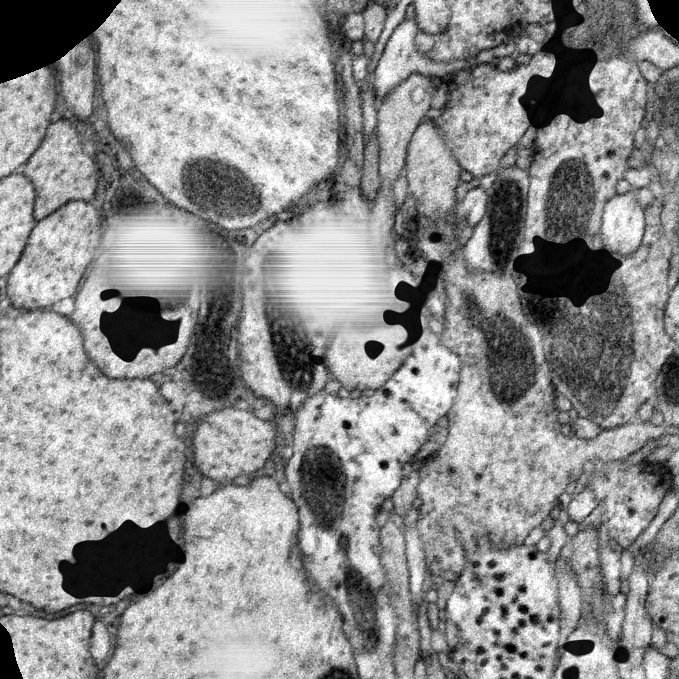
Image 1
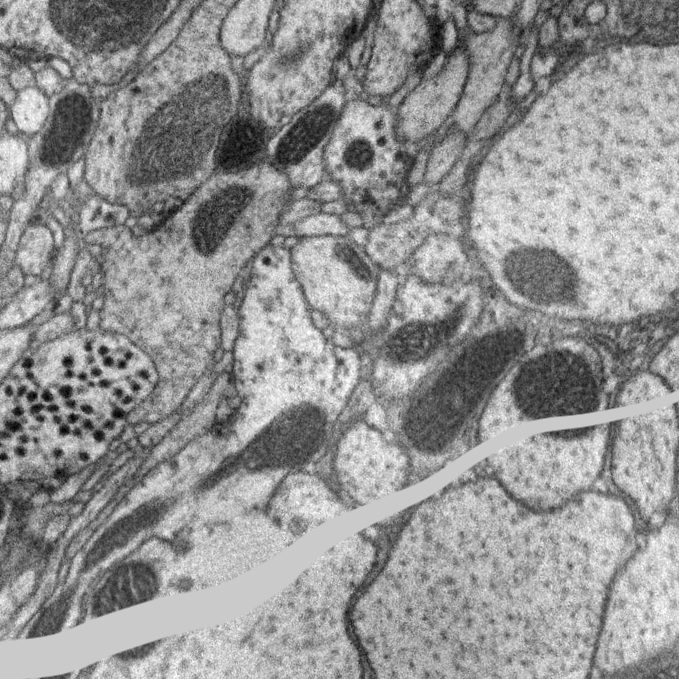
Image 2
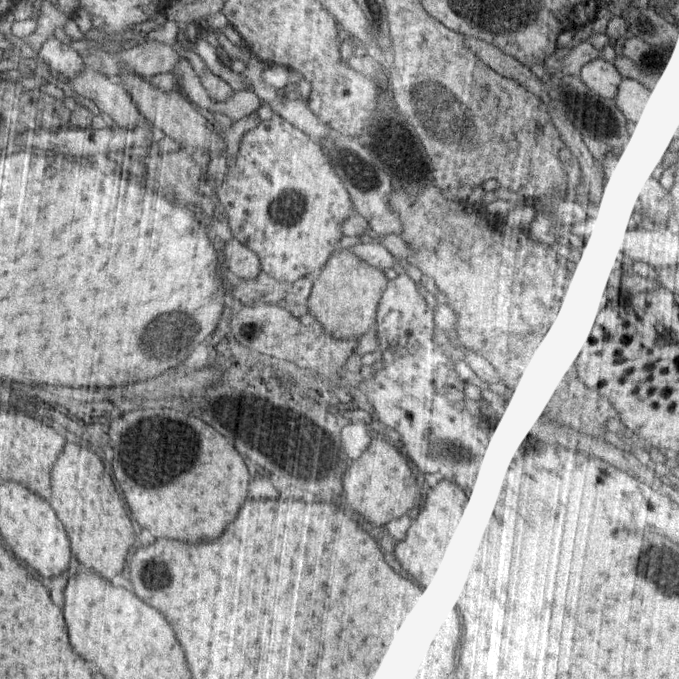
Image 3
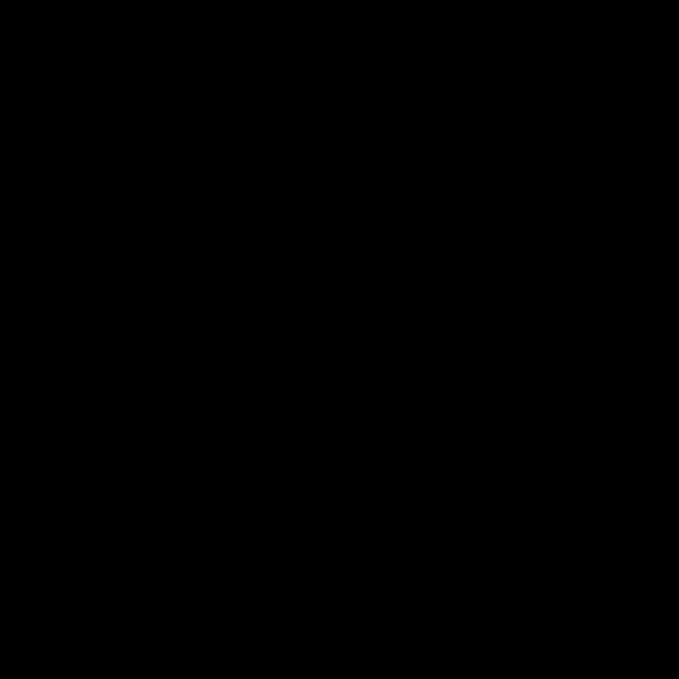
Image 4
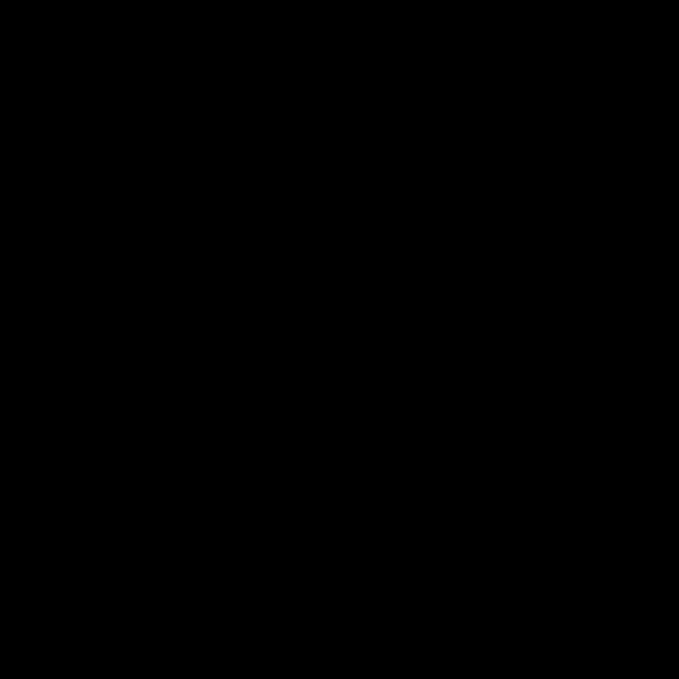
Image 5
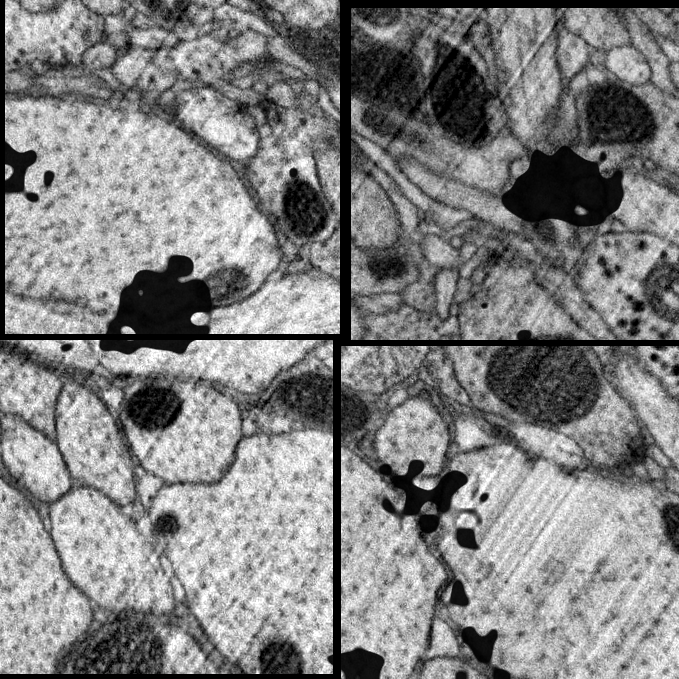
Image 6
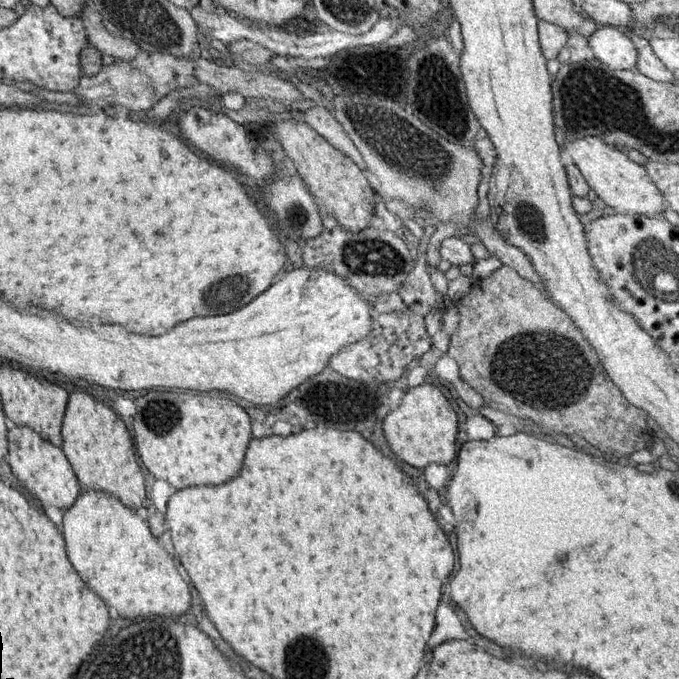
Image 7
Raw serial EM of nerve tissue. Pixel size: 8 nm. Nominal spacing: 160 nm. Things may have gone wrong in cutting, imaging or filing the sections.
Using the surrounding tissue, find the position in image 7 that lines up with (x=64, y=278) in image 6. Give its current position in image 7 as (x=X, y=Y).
(x=55, y=297)

